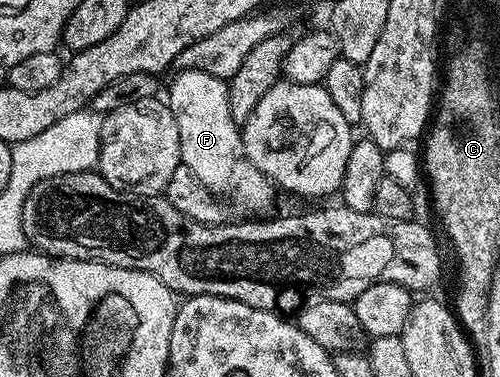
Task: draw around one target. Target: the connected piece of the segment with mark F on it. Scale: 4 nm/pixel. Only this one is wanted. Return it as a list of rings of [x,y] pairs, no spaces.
[[[181,70],[175,76],[177,78],[169,86],[167,83],[166,101],[178,124],[178,136],[181,137],[181,163],[188,166],[190,172],[194,172],[194,176],[198,176],[198,180],[202,180],[202,184],[206,184],[206,188],[210,188],[210,192],[217,198],[227,200],[233,207],[236,205],[244,213],[241,215],[267,215],[269,213],[267,210],[276,202],[278,190],[267,176],[258,172],[254,164],[250,164],[250,160],[244,154],[244,135],[234,116],[230,116],[227,81],[218,76],[210,76],[210,72],[201,70]]]

